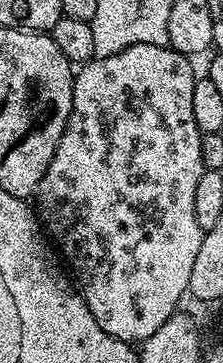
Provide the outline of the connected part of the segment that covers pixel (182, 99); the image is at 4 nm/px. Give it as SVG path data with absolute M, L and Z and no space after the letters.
M133 44L111 56L99 56L81 65L74 73L74 89L72 90L72 114L66 123L64 134L60 138L60 146L56 146L56 154L52 154L52 162L40 178L40 186L36 193L36 215L49 239L58 243L64 259L70 263L69 271L74 271L73 279L81 292L88 310L92 310L92 318L112 338L127 342L141 342L152 338L168 318L179 311L178 303L182 295L187 295L192 278L192 265L196 262L196 254L200 251L200 242L204 229L196 222L196 186L200 183L203 172L200 142L203 132L196 126L196 117L192 115L192 86L196 73L191 57L164 44Z

